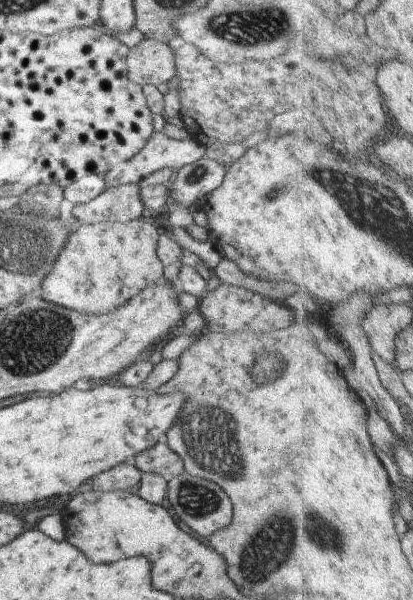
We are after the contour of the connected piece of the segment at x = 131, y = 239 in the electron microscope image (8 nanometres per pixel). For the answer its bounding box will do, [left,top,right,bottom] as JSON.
[36,217,163,315]

